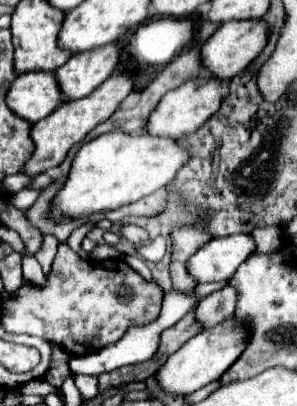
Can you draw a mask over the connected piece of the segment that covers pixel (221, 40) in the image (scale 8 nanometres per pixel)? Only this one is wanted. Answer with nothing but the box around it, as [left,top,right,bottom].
[201,19,269,81]

